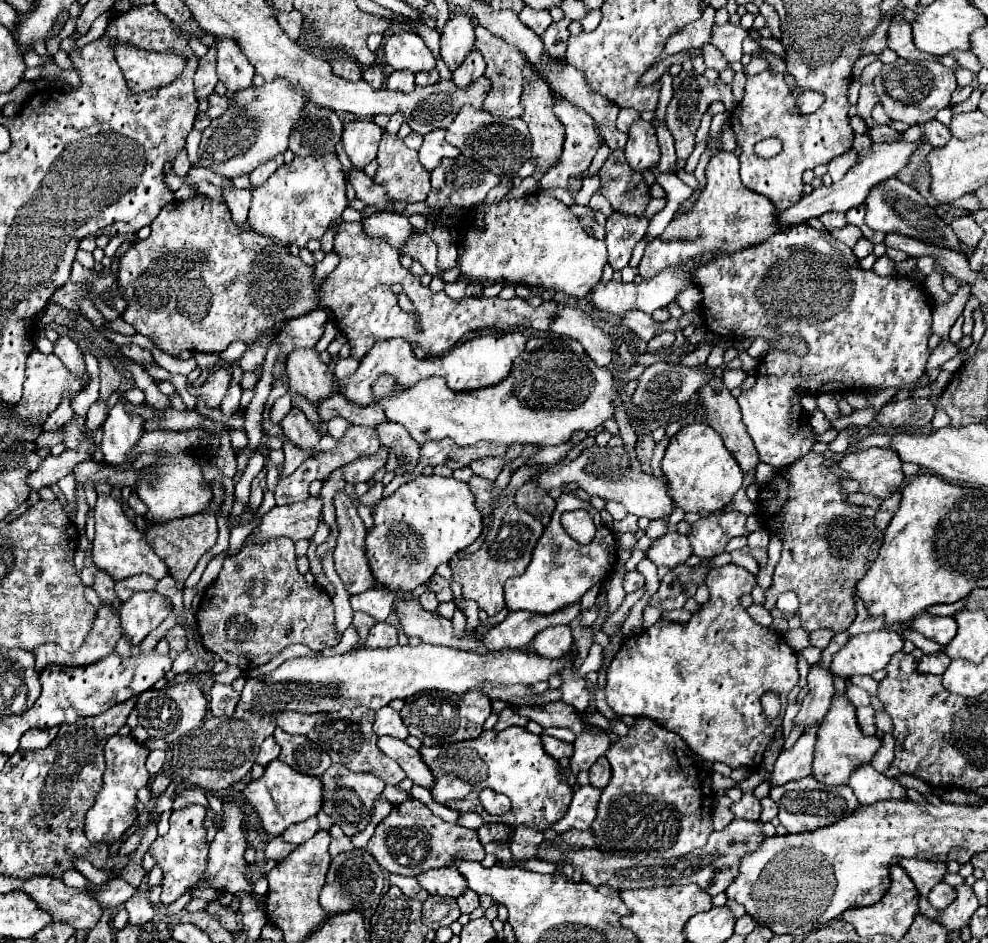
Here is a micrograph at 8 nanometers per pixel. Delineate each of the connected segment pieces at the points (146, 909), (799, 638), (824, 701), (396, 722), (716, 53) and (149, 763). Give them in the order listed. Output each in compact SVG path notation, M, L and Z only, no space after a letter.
M136 890L136 894L124 904L130 914L130 924L146 924L154 918L154 908L144 890Z
M803 628L790 630L788 634L785 634L785 641L790 645L795 652L800 652L803 649L810 647L809 633L804 632Z
M814 664L808 674L808 694L802 700L800 712L794 720L794 724L800 724L804 730L816 722L820 722L826 712L830 710L830 700L834 696L834 682L832 672L822 668L820 664Z
M384 706L382 710L376 712L374 732L378 736L388 734L388 736L394 736L394 738L400 738L400 740L404 740L408 736L408 728L404 726L400 714L394 708L390 708L390 706Z
M706 42L706 46L702 46L702 52L704 52L704 60L706 60L708 68L714 68L718 72L724 70L724 68L728 68L726 58L722 58L722 52L718 48L714 48L712 42Z
M152 750L148 754L148 760L146 760L146 768L152 776L156 776L160 772L160 768L164 766L164 760L166 760L166 752L164 750Z

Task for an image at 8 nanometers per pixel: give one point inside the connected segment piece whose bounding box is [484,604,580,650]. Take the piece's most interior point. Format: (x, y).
(519, 628)

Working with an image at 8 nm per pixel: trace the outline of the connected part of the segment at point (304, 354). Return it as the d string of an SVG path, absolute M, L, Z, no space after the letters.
M314 348L292 350L288 354L286 374L290 378L290 392L304 394L312 404L324 400L334 390L330 366L320 360Z

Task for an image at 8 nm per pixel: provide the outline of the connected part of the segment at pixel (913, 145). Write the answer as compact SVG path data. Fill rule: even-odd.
M916 140L916 142L888 142L888 144L872 144L870 150L864 150L858 154L858 164L854 168L848 170L848 174L828 186L828 188L816 188L812 194L804 196L798 204L790 206L788 210L782 210L778 212L778 222L782 228L790 228L794 224L802 224L802 222L808 222L810 218L818 218L820 214L826 214L826 212L846 212L848 208L854 208L858 204L862 204L866 200L866 194L870 194L870 190L886 180L886 178L894 178L904 166L906 162L910 160L910 154L914 154L914 150L924 144L924 140Z

